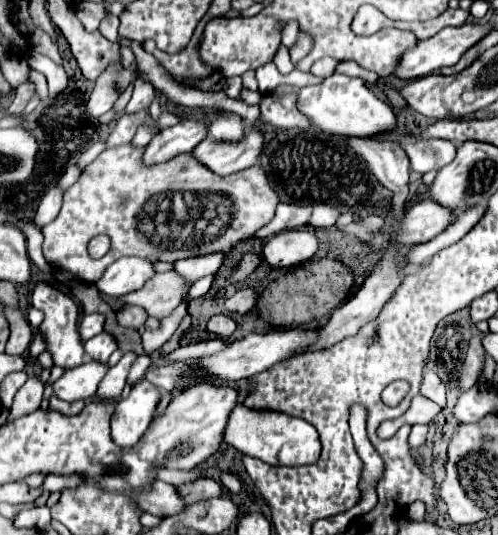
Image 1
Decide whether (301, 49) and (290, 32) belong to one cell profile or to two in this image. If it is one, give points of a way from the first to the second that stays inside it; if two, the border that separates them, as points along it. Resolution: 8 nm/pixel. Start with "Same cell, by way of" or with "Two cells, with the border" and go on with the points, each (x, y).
Two cells, with the border (290, 49), (298, 41), (299, 32)

